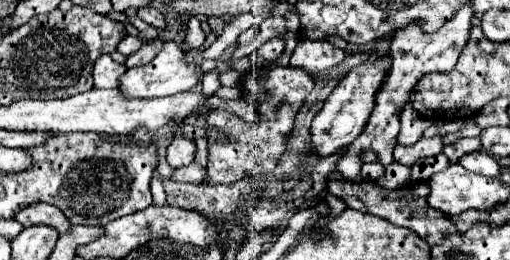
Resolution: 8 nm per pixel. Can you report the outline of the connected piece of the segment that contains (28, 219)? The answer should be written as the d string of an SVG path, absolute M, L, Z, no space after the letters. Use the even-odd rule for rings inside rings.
M38 203L34 207L26 207L16 215L16 221L22 223L24 227L32 227L32 225L48 225L52 229L56 229L60 235L68 233L72 229L72 223L62 215L62 211L54 205L44 205Z

